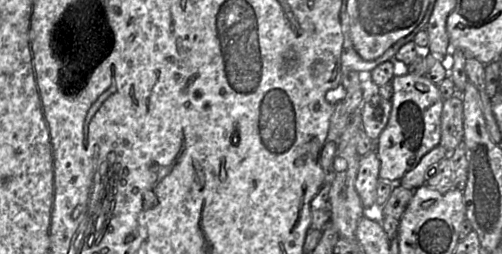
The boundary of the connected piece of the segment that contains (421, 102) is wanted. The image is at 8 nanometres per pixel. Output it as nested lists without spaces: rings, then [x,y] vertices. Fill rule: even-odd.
[[[407,73],[394,76],[394,94],[388,123],[376,142],[376,153],[380,160],[379,177],[381,180],[398,183],[403,176],[415,168],[421,158],[440,145],[441,115],[444,99],[438,85],[425,76]]]

